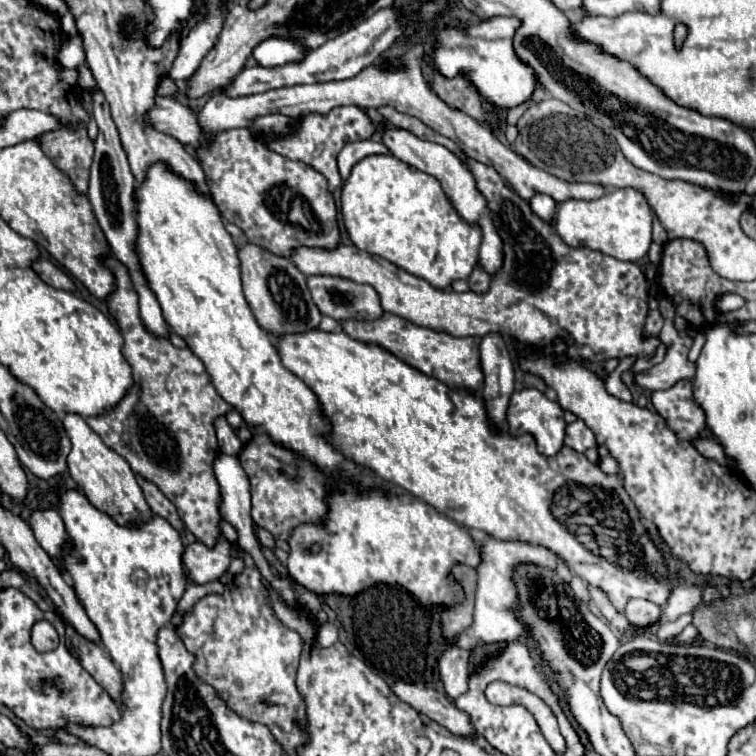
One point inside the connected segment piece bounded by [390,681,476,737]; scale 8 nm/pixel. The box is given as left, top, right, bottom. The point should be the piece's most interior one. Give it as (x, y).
(429, 702)

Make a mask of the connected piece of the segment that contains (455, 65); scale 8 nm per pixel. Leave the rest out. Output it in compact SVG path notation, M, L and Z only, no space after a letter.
M494 17L490 21L472 25L468 31L446 29L434 33L436 45L432 49L432 63L446 77L454 77L458 75L458 71L464 71L470 77L470 81L476 85L476 89L494 107L512 109L528 101L536 87L534 71L516 57L512 47L512 37L518 25L520 21L514 17Z

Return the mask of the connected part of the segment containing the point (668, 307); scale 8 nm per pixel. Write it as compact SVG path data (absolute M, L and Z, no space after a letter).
M660 299L660 311L664 315L664 327L660 331L660 341L668 345L666 357L662 363L650 367L644 373L634 375L634 383L646 391L658 391L658 389L670 389L680 379L692 379L694 377L694 363L688 361L688 351L692 347L692 337L682 335L674 327L674 305L670 299Z

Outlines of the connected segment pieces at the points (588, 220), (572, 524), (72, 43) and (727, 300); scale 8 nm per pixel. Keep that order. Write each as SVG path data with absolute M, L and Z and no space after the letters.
M614 189L596 201L568 199L558 205L556 231L570 247L590 247L620 261L640 261L652 243L652 209L636 189Z
M314 329L314 331L304 331L302 335L280 335L276 337L276 349L278 349L278 355L284 363L284 367L288 371L292 371L298 379L302 379L312 391L314 395L318 397L318 403L320 403L320 409L322 409L322 417L328 419L330 423L330 433L326 435L328 443L338 451L342 453L346 459L354 461L356 465L364 467L364 469L370 469L374 471L378 477L382 477L384 481L388 483L396 483L398 487L402 487L406 493L418 497L420 501L424 503L430 503L436 511L440 511L442 515L446 515L448 519L454 519L458 525L464 525L464 527L474 527L474 529L480 529L488 535L494 535L502 541L512 541L512 539L518 539L518 541L526 541L526 543L538 543L538 545L544 545L548 549L552 549L560 559L564 559L568 563L568 567L578 575L582 577L586 583L606 591L606 595L610 597L610 601L614 603L616 609L624 611L628 599L632 597L642 597L642 599L648 599L648 601L654 601L656 605L666 605L668 597L670 597L670 591L672 587L678 583L676 575L674 573L668 573L668 569L664 567L664 561L662 561L662 555L660 551L654 547L654 543L650 541L646 529L642 527L640 523L640 513L638 509L634 507L632 499L628 497L628 493L624 491L622 487L622 479L620 475L608 475L604 473L598 465L590 463L582 453L570 449L570 447L562 447L558 455L554 457L544 457L538 453L536 449L536 441L532 439L532 435L520 435L520 437L514 437L510 433L496 433L492 431L492 427L488 425L486 421L486 407L484 407L484 401L474 395L474 393L466 393L466 391L454 391L450 389L446 383L434 379L434 377L428 377L424 373L420 373L418 369L410 367L408 363L404 363L402 359L398 359L396 355L392 355L390 351L386 351L384 347L376 345L376 343L364 343L364 341L356 341L352 337L348 337L344 331L338 331L338 333L326 333L326 331L320 331L320 329Z
M80 37L68 39L68 41L62 43L62 45L66 45L66 47L60 49L58 59L60 59L60 63L62 63L64 67L68 67L68 69L78 69L78 67L86 65L86 53L84 53L84 49L80 47L80 45L82 45L82 39L80 39Z
M722 295L716 299L716 311L726 313L726 311L734 311L738 307L742 307L746 301L740 295Z

